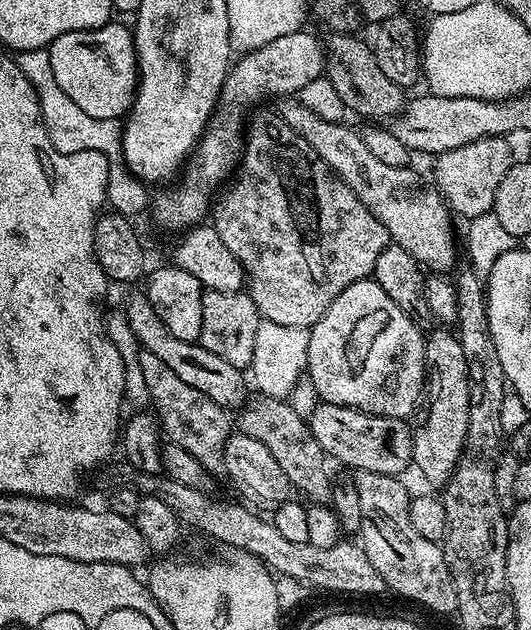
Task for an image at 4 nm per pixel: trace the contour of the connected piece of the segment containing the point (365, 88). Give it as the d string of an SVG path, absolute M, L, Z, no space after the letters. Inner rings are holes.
M352 34L328 35L325 74L335 92L339 92L339 97L343 99L346 111L353 113L354 110L365 118L373 118L369 120L392 120L405 109L406 91L395 84L395 80L387 80L387 75L379 68L379 60L375 60L372 45L359 39Z

